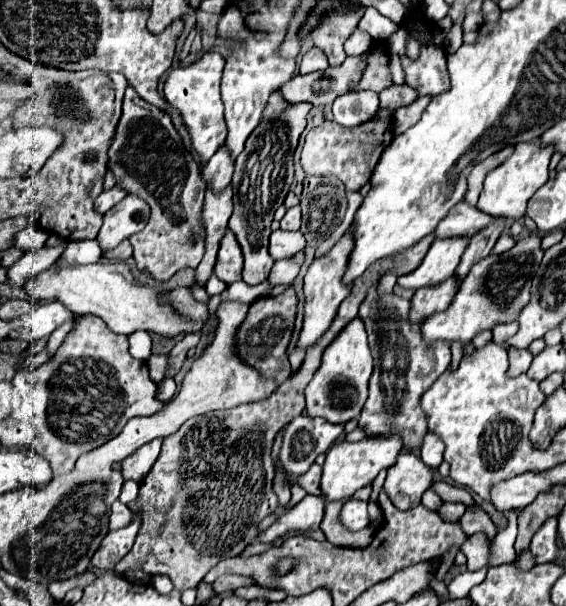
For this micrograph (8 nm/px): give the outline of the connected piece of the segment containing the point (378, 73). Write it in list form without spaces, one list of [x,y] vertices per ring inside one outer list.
[[[380,43],[380,47],[372,51],[372,57],[368,57],[368,69],[364,71],[356,89],[370,89],[380,93],[390,83],[392,83],[392,77],[388,71],[388,47]]]

